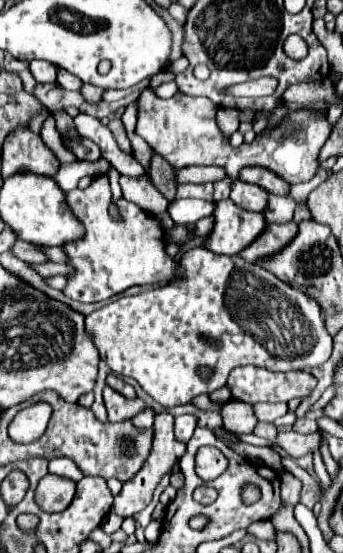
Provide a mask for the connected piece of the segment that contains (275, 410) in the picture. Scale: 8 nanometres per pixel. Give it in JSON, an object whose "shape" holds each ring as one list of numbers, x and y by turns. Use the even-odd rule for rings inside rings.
{"shape":[[257,402,257,404,253,404,253,410,255,410,255,416,257,416,259,422,273,422,275,418,287,414,287,404]]}

